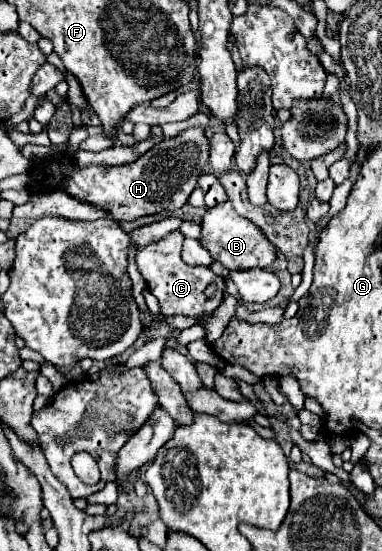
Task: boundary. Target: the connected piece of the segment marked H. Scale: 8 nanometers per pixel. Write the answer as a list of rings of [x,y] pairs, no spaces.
[[[192,127],[182,131],[178,137],[162,139],[134,163],[116,167],[88,165],[78,169],[72,157],[56,155],[52,159],[44,159],[38,165],[32,163],[28,175],[32,193],[62,189],[78,201],[104,209],[116,221],[134,221],[138,217],[180,209],[194,191],[198,175],[202,175],[206,169],[208,169],[208,139],[202,127]]]

